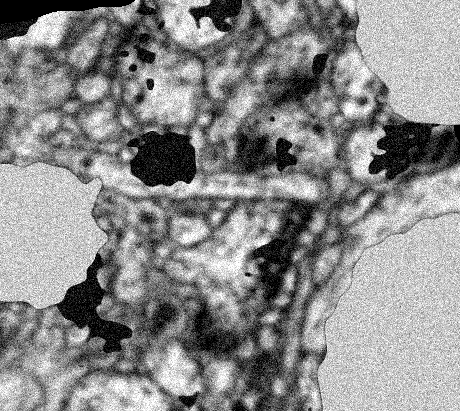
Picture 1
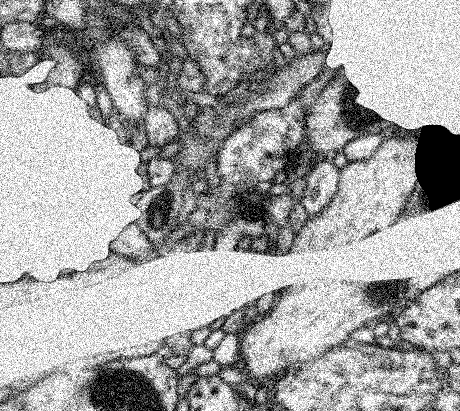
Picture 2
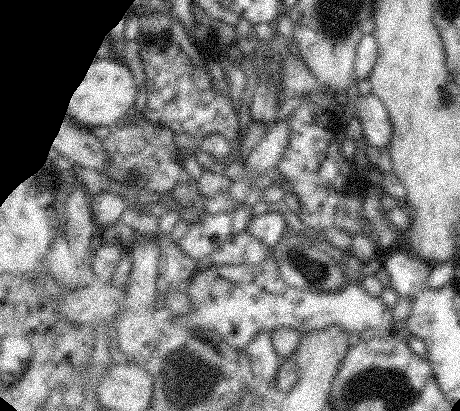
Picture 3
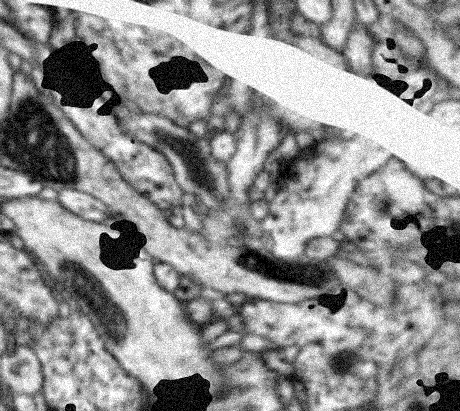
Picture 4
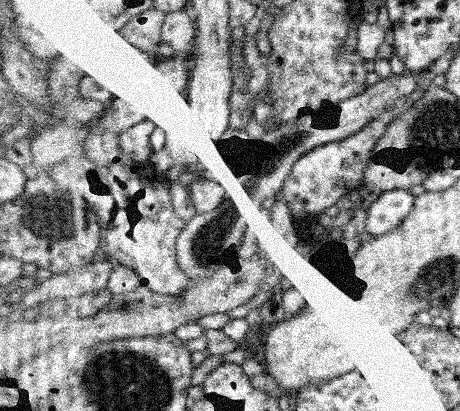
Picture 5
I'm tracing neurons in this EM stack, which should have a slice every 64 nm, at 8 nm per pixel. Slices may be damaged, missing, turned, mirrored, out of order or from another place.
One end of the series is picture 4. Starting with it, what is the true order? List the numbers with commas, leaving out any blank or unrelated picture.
4, 5, 2, 3, 1

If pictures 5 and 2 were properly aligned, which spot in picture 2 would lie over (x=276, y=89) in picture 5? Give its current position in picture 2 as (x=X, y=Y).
(x=192, y=59)

